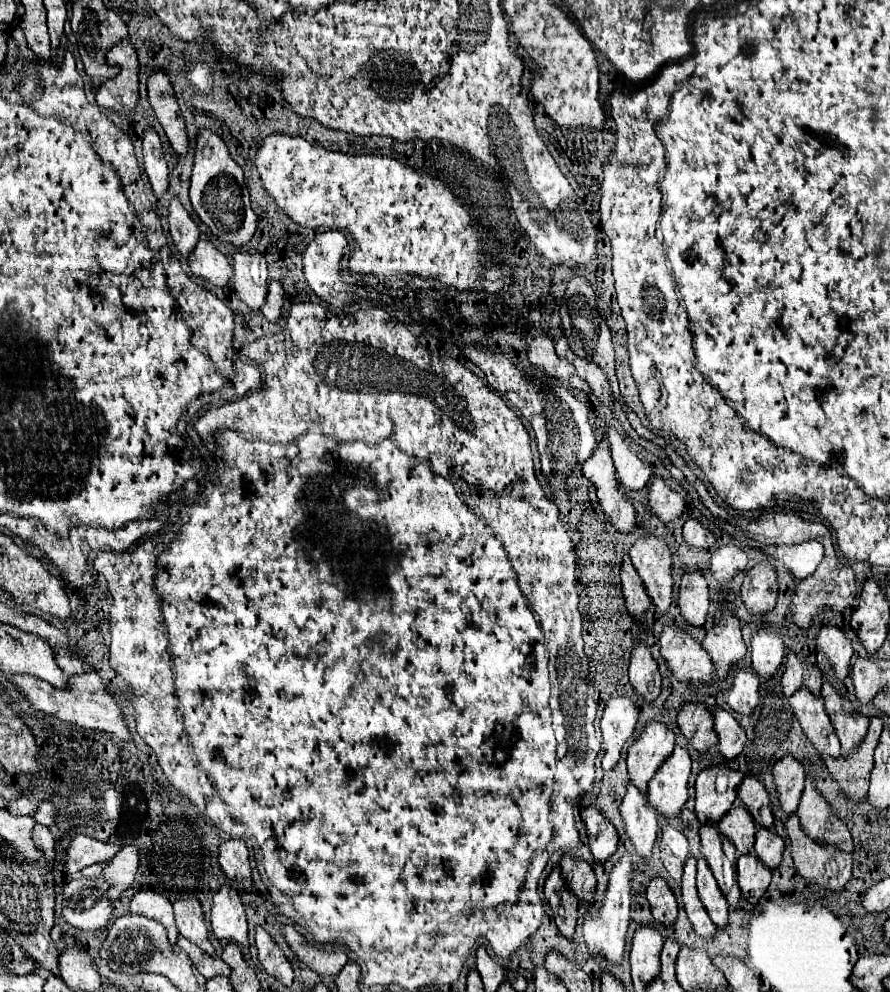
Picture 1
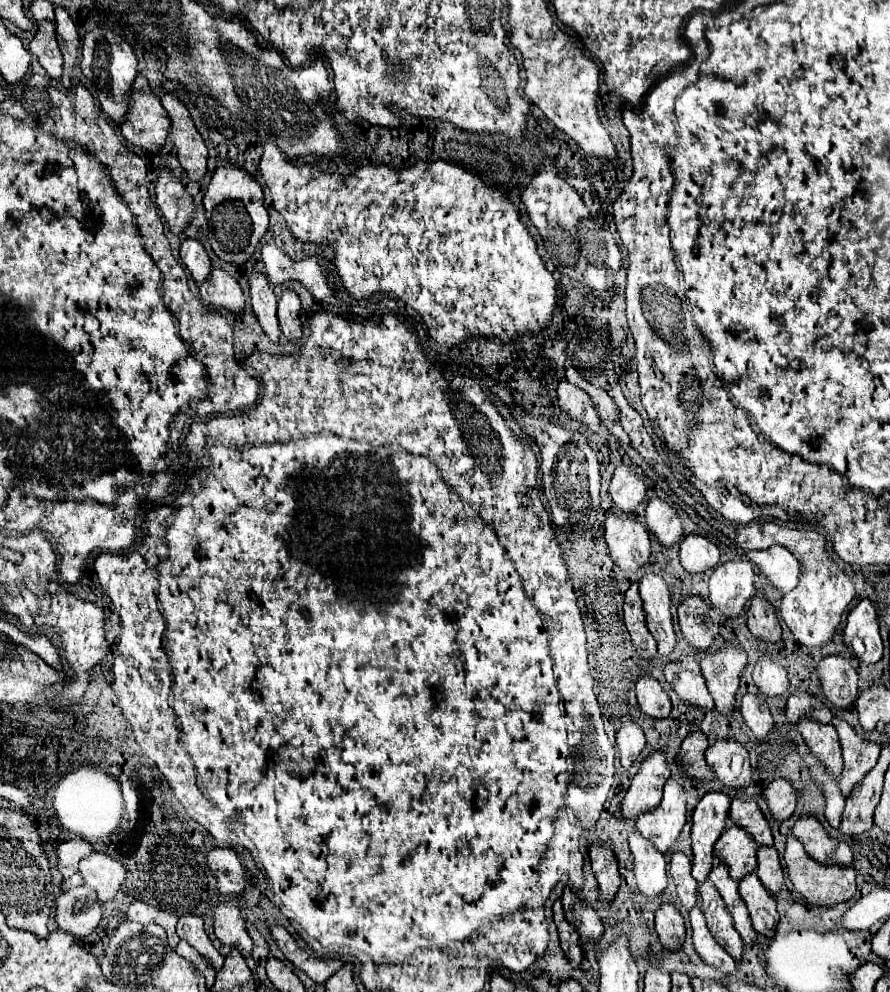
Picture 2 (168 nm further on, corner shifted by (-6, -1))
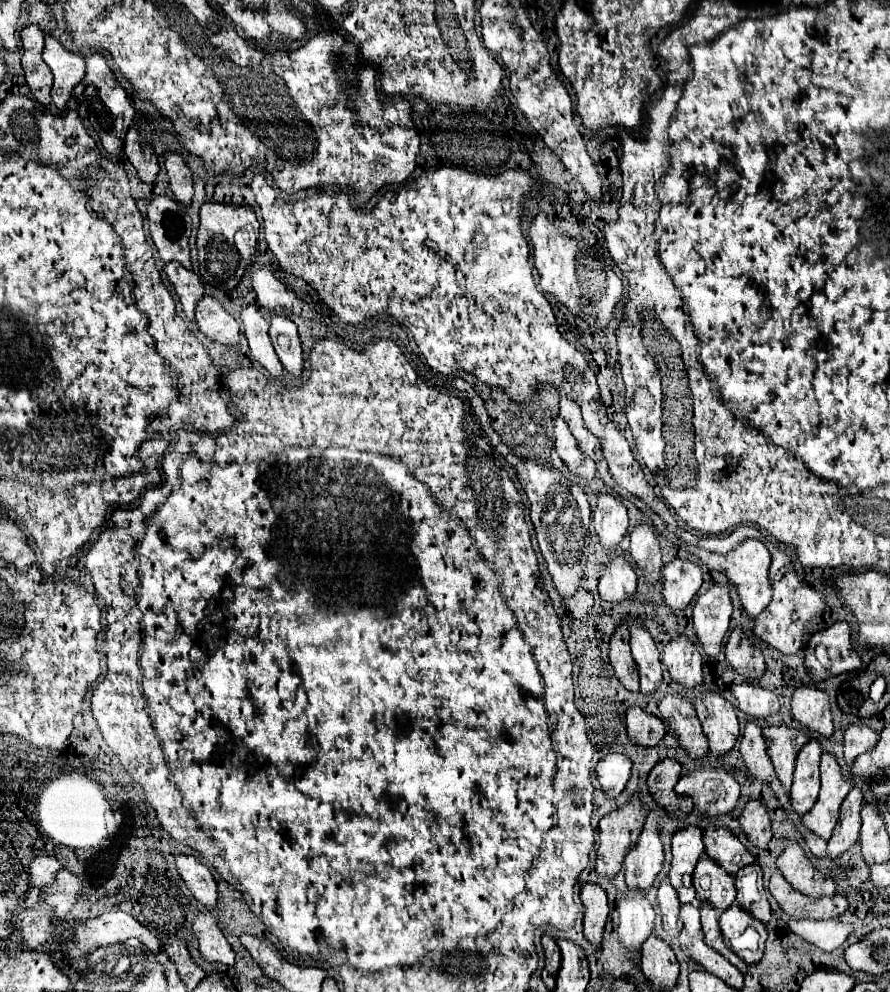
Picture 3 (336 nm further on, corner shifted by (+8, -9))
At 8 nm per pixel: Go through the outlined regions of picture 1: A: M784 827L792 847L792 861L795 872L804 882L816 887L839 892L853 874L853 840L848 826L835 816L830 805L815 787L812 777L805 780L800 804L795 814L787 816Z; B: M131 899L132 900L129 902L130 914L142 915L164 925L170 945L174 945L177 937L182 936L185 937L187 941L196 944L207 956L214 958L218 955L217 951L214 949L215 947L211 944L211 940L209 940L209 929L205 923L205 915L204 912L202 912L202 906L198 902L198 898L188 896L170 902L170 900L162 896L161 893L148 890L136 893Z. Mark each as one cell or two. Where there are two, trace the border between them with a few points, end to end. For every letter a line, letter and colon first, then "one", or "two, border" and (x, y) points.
A: two, border (795, 813), (800, 828), (813, 840), (822, 845), (830, 844), (839, 850), (852, 854)
B: two, border (173, 902), (174, 923), (179, 935)

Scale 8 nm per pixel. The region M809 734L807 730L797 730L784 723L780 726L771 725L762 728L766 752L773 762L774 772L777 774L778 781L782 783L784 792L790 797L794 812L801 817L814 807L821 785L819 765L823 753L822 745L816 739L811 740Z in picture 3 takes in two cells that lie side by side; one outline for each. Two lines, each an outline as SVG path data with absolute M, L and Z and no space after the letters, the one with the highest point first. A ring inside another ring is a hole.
M784 723L780 726L771 725L762 728L766 752L788 797L791 797L795 762L800 750L811 740L809 734L807 730L797 730Z
M812 739L800 750L795 762L790 803L798 816L804 816L814 807L819 795L821 743Z

